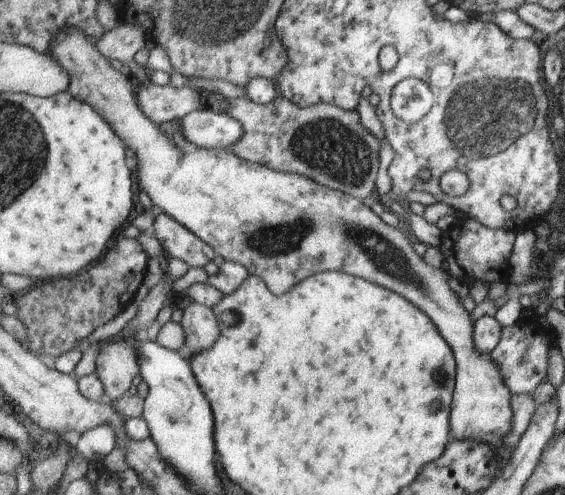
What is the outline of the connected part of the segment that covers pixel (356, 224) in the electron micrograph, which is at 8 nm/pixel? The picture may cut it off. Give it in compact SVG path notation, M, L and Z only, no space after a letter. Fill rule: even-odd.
M67 27L66 32L57 35L50 46L50 52L47 53L57 59L61 63L61 66L69 73L70 87L68 90L71 91L71 94L76 96L79 100L87 101L93 108L96 108L102 116L105 116L106 120L109 121L114 128L114 131L123 137L123 142L135 152L137 169L140 172L140 189L146 192L153 204L160 208L162 212L170 214L177 222L180 222L183 226L191 230L191 232L197 234L199 238L207 242L207 244L210 244L216 254L220 255L225 261L233 261L234 263L242 264L249 271L250 275L262 278L271 289L271 292L274 292L277 296L286 295L289 291L293 290L293 288L297 287L299 283L302 283L303 280L319 274L319 272L325 272L325 270L343 270L343 272L351 272L351 274L355 274L355 276L363 276L365 280L375 280L377 284L383 284L383 286L387 286L387 288L399 292L401 296L407 296L407 300L411 300L411 304L419 304L419 308L421 308L424 313L427 312L427 316L429 316L431 320L435 320L435 324L439 324L439 332L443 332L443 336L447 336L447 344L451 344L451 348L455 348L455 360L459 360L459 380L455 380L454 400L451 403L451 438L455 441L469 439L476 443L486 444L494 451L494 456L501 466L499 471L503 469L503 466L510 460L513 452L511 447L506 447L502 443L504 436L511 430L512 425L513 413L511 408L509 408L510 389L507 384L505 384L498 364L489 354L478 353L476 351L473 336L474 324L471 322L471 316L463 310L463 306L461 306L457 294L453 294L451 288L447 286L447 278L449 278L450 275L441 272L439 268L427 266L427 264L417 256L417 253L413 252L414 248L411 248L407 236L405 236L399 228L385 224L385 222L363 202L363 199L359 197L347 194L343 191L337 191L318 182L313 182L310 178L300 174L276 171L263 164L243 160L242 157L236 155L231 149L202 149L195 145L189 145L183 151L178 149L172 141L169 132L167 132L167 127L155 124L148 116L145 116L144 111L140 109L138 105L137 88L133 88L133 82L131 82L127 76L123 76L120 71L117 72L113 66L109 66L109 60L103 56L98 46L93 44L88 34L79 27Z

